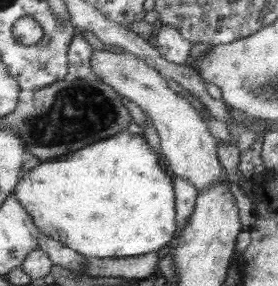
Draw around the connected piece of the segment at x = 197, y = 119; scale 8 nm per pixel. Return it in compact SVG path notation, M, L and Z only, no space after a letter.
M94 50L91 59L92 72L123 98L134 102L151 118L153 128L161 141L161 150L166 158L169 171L174 176L185 178L195 185L198 191L215 183L229 182L226 170L217 159L217 140L211 134L208 124L190 100L182 97L169 87L155 68L131 53Z

